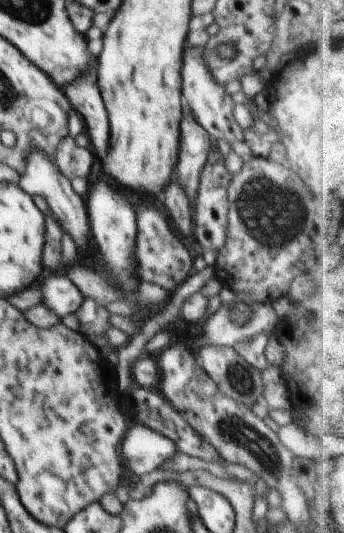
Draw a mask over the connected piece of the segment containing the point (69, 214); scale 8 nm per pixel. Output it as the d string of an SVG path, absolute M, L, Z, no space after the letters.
M33 149L29 153L25 173L20 175L19 187L30 196L40 195L46 199L54 216L64 232L68 232L78 248L88 248L90 242L90 222L88 222L88 213L85 199L82 198L71 185L71 180L67 179L51 161L45 153Z

